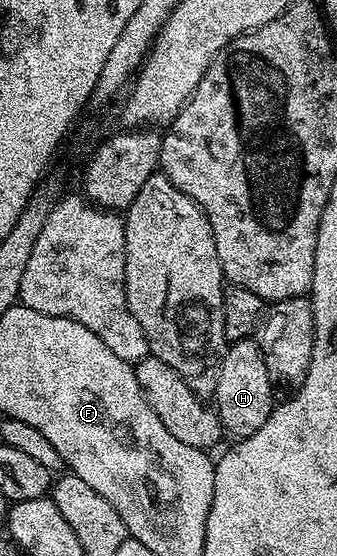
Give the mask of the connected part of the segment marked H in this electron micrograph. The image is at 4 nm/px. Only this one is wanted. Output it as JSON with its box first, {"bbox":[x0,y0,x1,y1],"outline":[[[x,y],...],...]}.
{"bbox":[213,337,277,440],"outline":[[[250,337],[230,343],[226,352],[223,353],[221,372],[217,376],[217,388],[213,395],[213,409],[219,415],[219,423],[223,426],[224,431],[228,435],[232,434],[232,439],[238,440],[253,436],[253,432],[257,432],[257,428],[261,428],[261,424],[265,424],[265,420],[269,420],[271,411],[277,402],[277,398],[271,395],[271,390],[273,391],[273,383],[265,368],[265,360],[261,356],[258,341],[254,337]]]}

